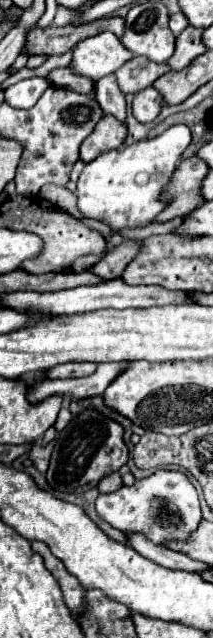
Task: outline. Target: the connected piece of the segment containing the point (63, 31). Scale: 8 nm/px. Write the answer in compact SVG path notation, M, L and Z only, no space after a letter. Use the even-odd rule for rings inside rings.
M111 17L111 19L99 19L99 21L91 21L79 27L47 27L47 29L31 29L31 33L27 33L27 49L23 49L23 53L27 55L63 55L69 49L73 49L75 43L79 43L81 39L99 35L103 31L111 31L115 33L119 39L125 33L125 19L121 17Z

